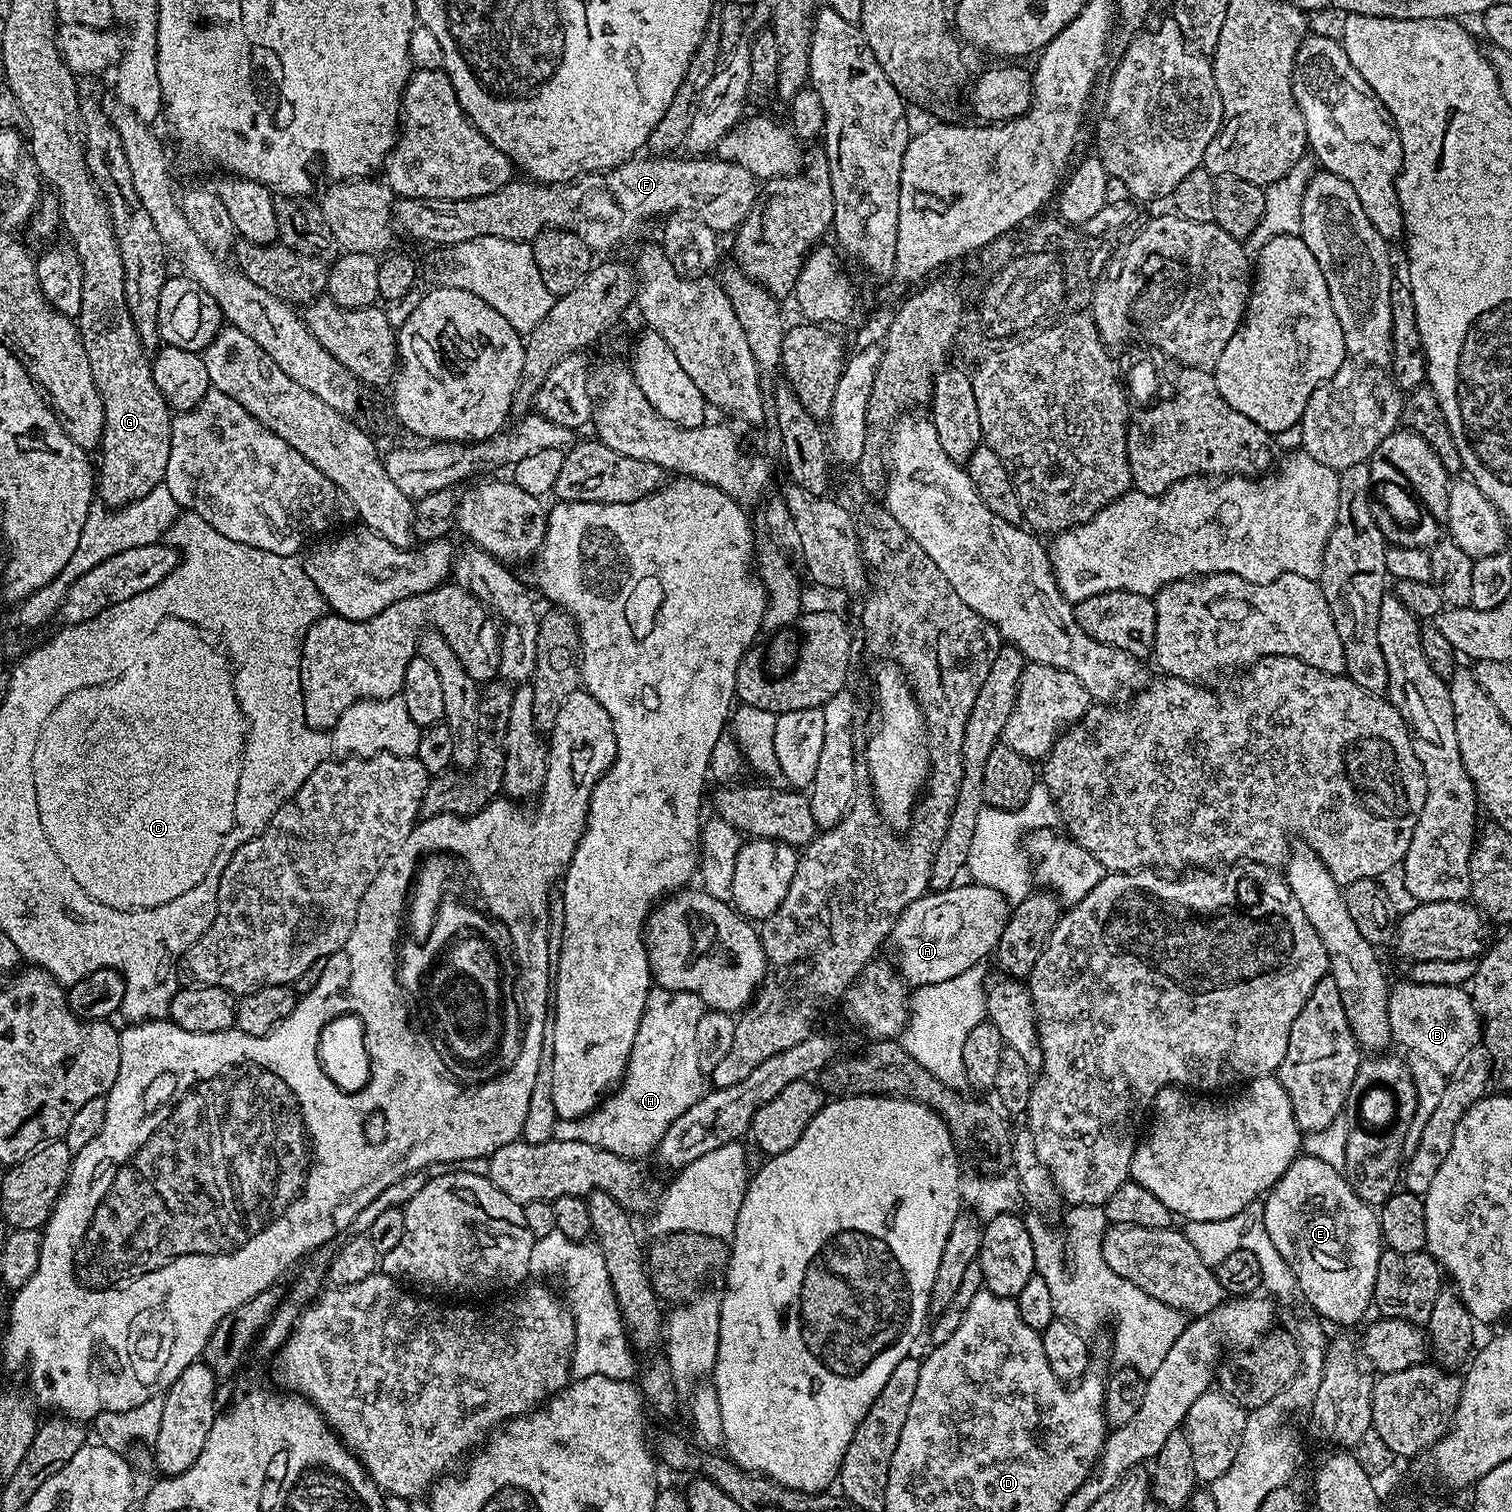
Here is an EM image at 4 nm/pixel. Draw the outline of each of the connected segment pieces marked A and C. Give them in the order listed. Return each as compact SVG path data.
M961 882L945 892L925 892L906 906L890 937L890 944L896 947L895 963L905 984L921 988L946 982L946 978L958 978L958 974L977 967L1000 945L1009 915L1008 900L990 886Z
M166 618L158 622L158 626L154 626L154 630L146 634L144 641L136 645L130 658L130 666L126 666L126 670L122 670L118 678L108 684L79 688L61 696L58 706L50 714L50 718L46 718L38 734L38 746L32 759L32 773L38 802L38 818L42 818L42 830L46 830L46 838L50 846L54 846L54 854L62 858L62 866L70 870L74 882L78 882L78 886L82 886L82 890L86 890L90 898L102 902L102 906L133 912L174 902L178 894L186 894L186 890L198 886L198 882L206 878L210 866L214 866L216 855L220 853L226 834L230 834L234 822L234 798L238 794L240 762L244 759L246 721L238 706L230 661L227 655L211 642L213 643L201 629L182 618Z

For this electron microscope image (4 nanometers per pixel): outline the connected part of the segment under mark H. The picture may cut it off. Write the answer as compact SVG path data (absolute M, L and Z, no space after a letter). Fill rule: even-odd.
M653 987L646 998L646 1011L642 1014L638 1034L634 1034L634 1046L628 1055L623 1080L588 1115L578 1120L558 1118L552 1130L553 1139L586 1142L631 1160L651 1155L666 1130L700 1100L705 1091L697 1046L698 1022L705 1011L698 994Z

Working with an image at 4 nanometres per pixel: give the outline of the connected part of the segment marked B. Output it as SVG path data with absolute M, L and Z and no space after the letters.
M1405 982L1388 993L1388 1017L1392 1039L1398 1045L1430 1058L1438 1070L1452 1074L1482 1036L1482 1021L1472 997L1463 987L1451 984Z

